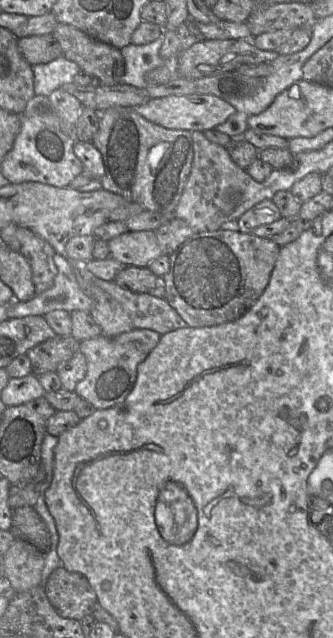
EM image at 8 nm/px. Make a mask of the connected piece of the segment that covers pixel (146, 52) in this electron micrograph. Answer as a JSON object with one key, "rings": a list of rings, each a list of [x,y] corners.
{"rings":[[[164,34],[151,43],[144,45],[131,43],[120,49],[126,63],[126,72],[122,84],[140,89],[146,89],[150,86],[146,81],[146,74],[166,65],[166,60],[160,56],[163,41]]]}

